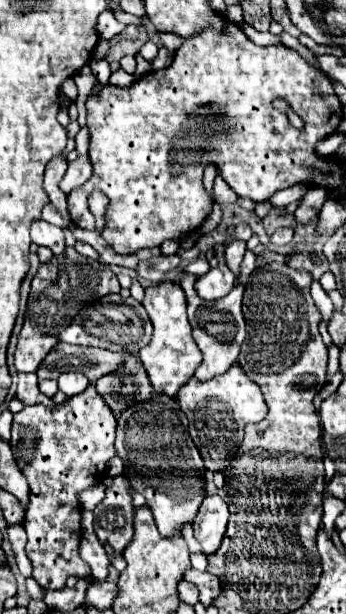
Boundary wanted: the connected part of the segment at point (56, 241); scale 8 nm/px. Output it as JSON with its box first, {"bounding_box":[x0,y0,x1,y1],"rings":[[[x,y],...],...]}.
{"bounding_box":[30,220,64,254],"rings":[[[38,220],[30,228],[32,232],[32,242],[38,246],[46,246],[52,250],[52,254],[62,254],[64,252],[64,232],[58,226],[52,226],[44,220]]]}

